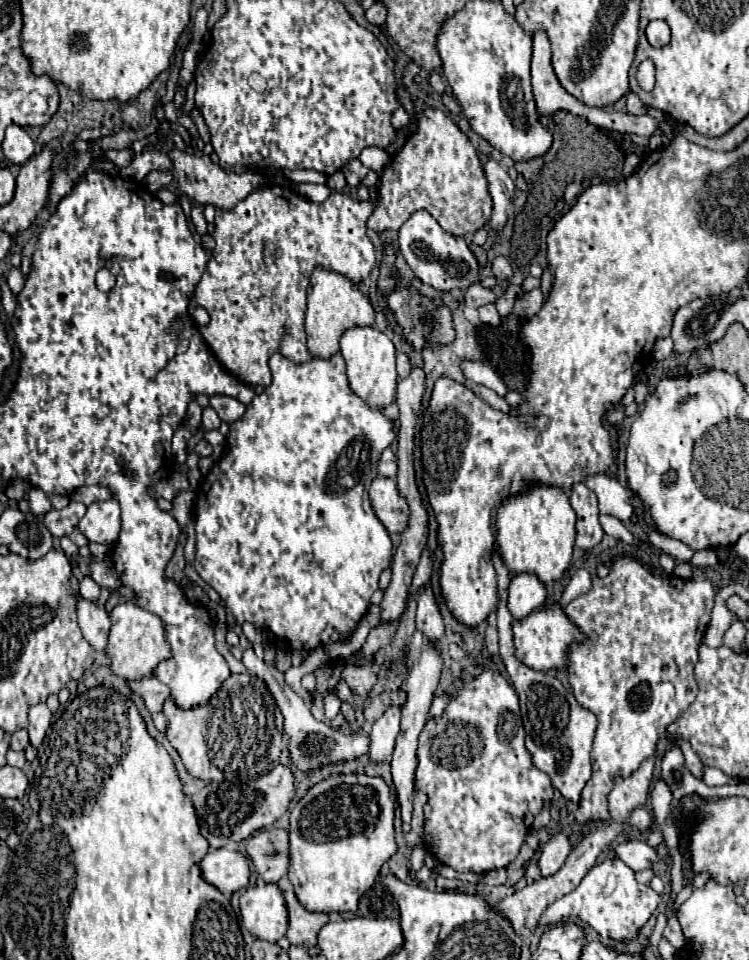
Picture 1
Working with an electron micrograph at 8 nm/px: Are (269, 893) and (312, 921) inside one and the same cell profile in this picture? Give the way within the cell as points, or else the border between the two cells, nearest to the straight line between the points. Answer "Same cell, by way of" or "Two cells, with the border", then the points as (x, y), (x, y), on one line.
Two cells, with the border (280, 884), (288, 908), (288, 928), (286, 936)

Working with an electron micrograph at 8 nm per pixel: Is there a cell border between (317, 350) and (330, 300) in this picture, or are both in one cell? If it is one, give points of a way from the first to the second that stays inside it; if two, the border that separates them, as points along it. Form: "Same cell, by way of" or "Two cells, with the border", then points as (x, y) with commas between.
Same cell, by way of (322, 326)

